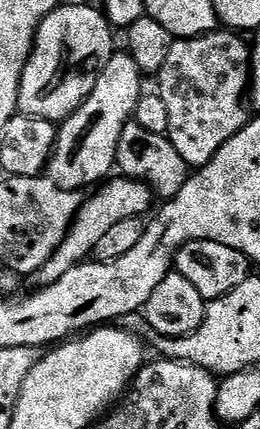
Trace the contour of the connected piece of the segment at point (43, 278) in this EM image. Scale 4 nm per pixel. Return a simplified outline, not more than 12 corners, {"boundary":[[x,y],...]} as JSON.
{"boundary":[[116,176],[76,214],[34,275],[40,286],[89,261],[114,224],[147,215],[154,190]]}

